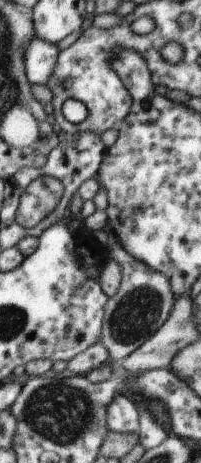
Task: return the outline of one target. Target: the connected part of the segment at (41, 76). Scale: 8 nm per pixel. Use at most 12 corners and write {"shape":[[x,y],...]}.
{"shape":[[33,34],[24,48],[30,84],[46,84],[59,48]]}

